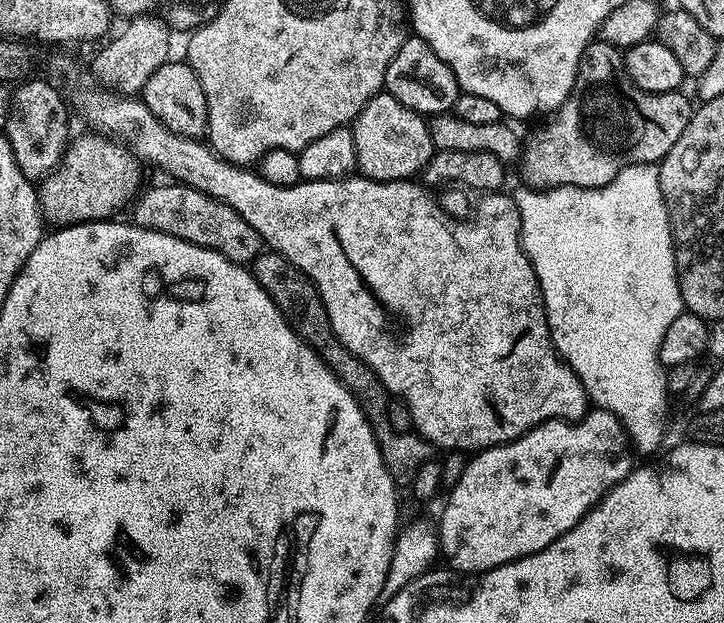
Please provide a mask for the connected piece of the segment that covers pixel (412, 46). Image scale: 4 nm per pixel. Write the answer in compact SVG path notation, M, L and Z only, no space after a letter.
M409 35L402 42L398 54L390 58L390 66L386 66L386 78L384 79L384 91L388 92L402 106L410 106L410 110L431 118L441 114L448 114L455 109L456 99L462 95L460 83L456 81L456 75L434 54L434 50L420 36Z

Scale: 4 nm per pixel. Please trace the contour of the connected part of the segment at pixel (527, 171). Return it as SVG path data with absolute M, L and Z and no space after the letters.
M597 38L586 46L578 62L578 95L573 94L562 107L551 113L550 119L522 144L518 161L520 176L529 188L605 188L617 174L631 164L659 165L664 155L678 142L686 122L694 111L683 91L644 92L629 78L624 68L624 52L610 42Z

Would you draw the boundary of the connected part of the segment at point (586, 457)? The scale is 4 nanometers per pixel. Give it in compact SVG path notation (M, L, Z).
M593 407L585 412L579 422L571 420L548 420L545 424L539 424L537 428L531 428L525 436L519 436L511 444L499 444L493 448L483 449L471 457L458 482L447 493L448 501L444 504L444 513L438 519L438 535L440 538L440 550L443 559L448 559L453 569L461 574L479 574L490 568L497 568L503 564L514 562L518 558L526 558L535 552L546 550L562 534L566 534L574 525L585 516L591 508L596 507L605 494L616 484L620 484L628 476L634 467L634 448L630 443L630 437L620 424L620 419L610 414L604 408Z

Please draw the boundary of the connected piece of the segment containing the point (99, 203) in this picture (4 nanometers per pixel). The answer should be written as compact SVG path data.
M88 134L80 136L69 143L60 159L60 165L49 176L39 181L38 195L40 198L40 211L45 221L52 226L67 226L70 224L83 224L90 220L111 220L117 214L129 207L130 201L141 191L140 168L141 161L137 160L123 144L103 134Z

